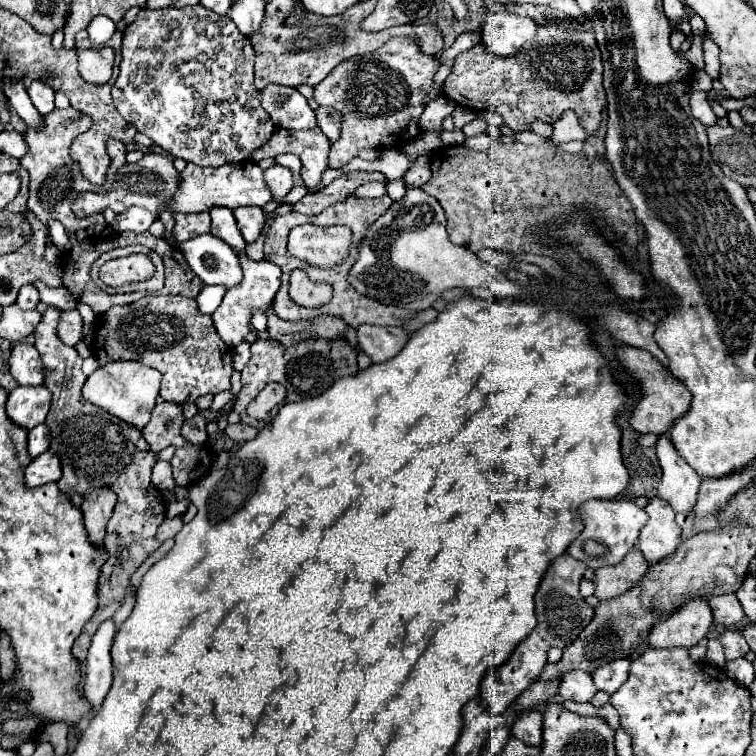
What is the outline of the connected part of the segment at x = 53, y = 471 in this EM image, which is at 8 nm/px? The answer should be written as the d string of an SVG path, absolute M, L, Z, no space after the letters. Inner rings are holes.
M45 451L43 455L35 457L31 465L25 469L25 483L27 487L39 487L51 481L59 481L61 467L59 457L51 455L51 451Z

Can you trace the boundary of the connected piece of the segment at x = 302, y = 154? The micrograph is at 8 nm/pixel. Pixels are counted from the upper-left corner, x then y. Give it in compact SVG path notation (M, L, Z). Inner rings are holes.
M315 127L315 131L275 129L273 137L263 147L259 147L251 153L251 159L261 161L265 157L293 153L303 163L301 175L303 175L305 185L315 187L321 183L321 173L327 169L329 147L331 147L331 143L319 127Z

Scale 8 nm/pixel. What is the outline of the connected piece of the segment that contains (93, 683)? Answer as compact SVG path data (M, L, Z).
M107 619L105 623L99 625L95 635L91 637L91 647L87 653L87 673L85 673L85 685L83 693L89 699L89 703L99 709L109 687L111 687L111 645L113 645L113 635L115 635L115 623L113 619Z

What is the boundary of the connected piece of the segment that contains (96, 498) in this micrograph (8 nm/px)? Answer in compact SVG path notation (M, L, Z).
M103 487L103 491L87 491L87 495L83 495L81 511L85 515L85 527L91 543L103 545L105 525L113 515L115 503L117 495L113 493L111 487Z

